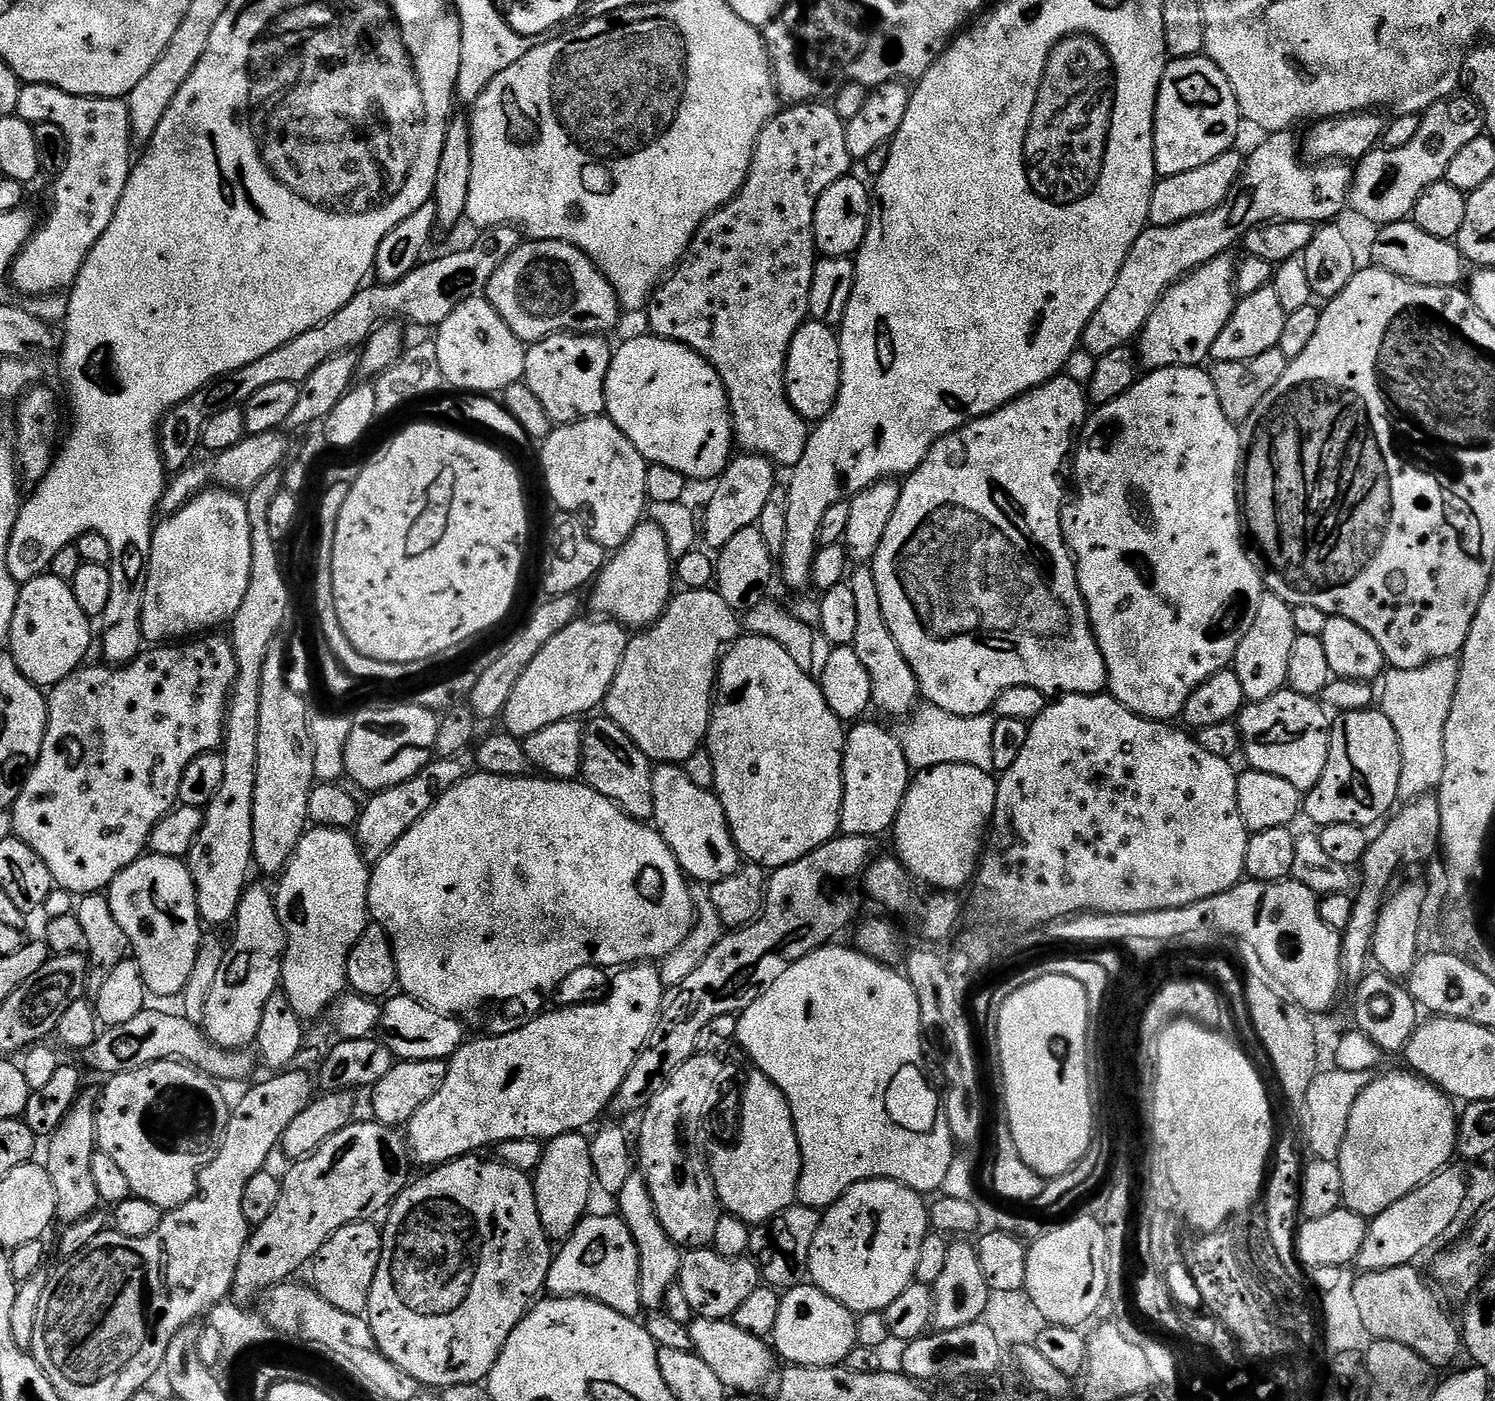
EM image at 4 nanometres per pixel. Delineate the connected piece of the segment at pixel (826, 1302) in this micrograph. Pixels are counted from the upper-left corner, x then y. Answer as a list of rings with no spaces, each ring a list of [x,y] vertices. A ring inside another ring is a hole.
[[[811,1282],[789,1288],[781,1295],[778,1318],[770,1340],[781,1361],[802,1368],[835,1368],[843,1365],[856,1343],[857,1317],[842,1302],[834,1302]]]

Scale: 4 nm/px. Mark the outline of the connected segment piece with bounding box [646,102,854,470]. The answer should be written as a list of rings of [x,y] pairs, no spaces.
[[[831,103],[793,104],[777,111],[776,117],[766,125],[760,137],[756,139],[752,165],[742,190],[725,208],[719,208],[696,231],[688,251],[684,253],[684,257],[672,269],[667,279],[652,293],[652,299],[648,301],[646,309],[648,324],[652,327],[649,329],[655,335],[690,346],[690,350],[702,354],[702,358],[706,358],[706,362],[710,362],[710,366],[714,366],[714,370],[718,370],[728,395],[728,405],[732,411],[732,435],[735,443],[739,447],[741,444],[744,447],[741,449],[745,453],[764,456],[771,460],[773,464],[781,469],[785,468],[785,470],[795,468],[796,463],[802,458],[802,454],[806,454],[806,442],[810,435],[809,421],[802,419],[798,410],[794,410],[794,406],[790,406],[790,398],[786,394],[786,358],[790,346],[794,342],[794,334],[809,319],[810,282],[814,282],[814,270],[818,259],[816,239],[814,238],[814,210],[818,206],[818,198],[822,198],[822,194],[826,194],[826,190],[830,186],[834,186],[834,182],[838,182],[843,176],[849,175],[853,171],[852,167],[854,167],[852,155],[850,150],[846,150],[846,121],[838,118],[835,107]]]

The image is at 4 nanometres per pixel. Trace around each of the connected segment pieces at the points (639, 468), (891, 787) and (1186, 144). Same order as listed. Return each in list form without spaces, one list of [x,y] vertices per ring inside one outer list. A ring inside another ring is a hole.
[[[607,415],[592,416],[588,420],[579,420],[576,424],[562,424],[553,427],[551,434],[542,441],[540,464],[544,467],[544,480],[548,483],[548,492],[557,504],[559,511],[578,518],[579,523],[588,529],[590,538],[598,542],[605,550],[620,548],[630,534],[642,523],[650,503],[646,494],[646,470],[649,463],[638,450],[618,430],[618,426]]]
[[[880,724],[851,725],[844,746],[844,801],[840,832],[846,836],[880,838],[896,823],[896,815],[910,783],[910,769],[899,739]]]
[[[1203,54],[1181,60],[1169,59],[1156,99],[1156,117],[1152,131],[1157,177],[1186,174],[1186,170],[1198,170],[1198,166],[1206,166],[1222,154],[1233,151],[1237,147],[1236,139],[1240,136],[1240,124],[1242,125],[1242,113],[1234,98],[1234,90],[1230,90],[1226,74],[1222,74],[1222,70],[1218,70],[1218,66],[1214,66],[1212,60]]]

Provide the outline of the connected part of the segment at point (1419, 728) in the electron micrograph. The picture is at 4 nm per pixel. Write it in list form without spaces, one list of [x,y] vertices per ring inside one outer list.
[[[1455,659],[1435,660],[1414,670],[1385,671],[1382,677],[1384,693],[1379,693],[1379,707],[1390,718],[1398,734],[1402,770],[1400,771],[1399,799],[1411,802],[1435,793],[1444,773],[1444,731],[1446,718],[1450,718],[1450,706],[1458,686],[1459,663]]]

